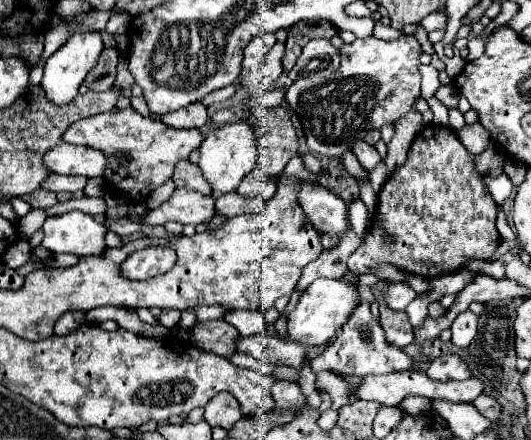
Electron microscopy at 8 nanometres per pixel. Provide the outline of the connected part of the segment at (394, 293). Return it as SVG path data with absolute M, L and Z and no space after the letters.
M405 282L391 284L385 290L385 300L387 300L389 308L393 308L393 310L405 310L415 298L417 298L417 292Z

